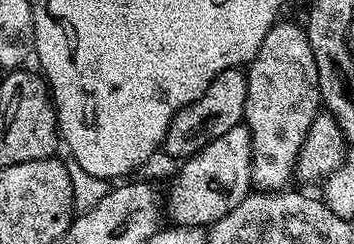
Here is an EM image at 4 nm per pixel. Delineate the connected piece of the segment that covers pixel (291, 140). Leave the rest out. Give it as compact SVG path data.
M280 20L261 40L257 56L246 67L247 91L245 92L245 112L243 122L251 133L251 185L259 192L282 190L297 170L299 153L305 144L305 136L313 120L321 112L319 97L319 77L317 60L313 60L313 48L307 39L306 29L295 22Z

